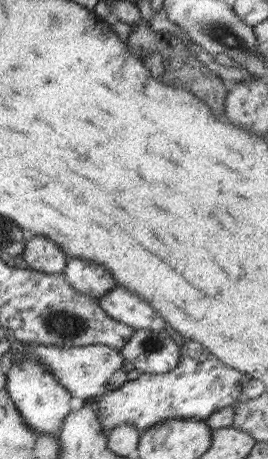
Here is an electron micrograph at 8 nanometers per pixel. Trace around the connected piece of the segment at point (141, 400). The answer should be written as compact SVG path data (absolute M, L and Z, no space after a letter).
M181 339L179 346L180 361L174 371L168 371L162 375L141 373L137 379L126 380L120 387L112 391L108 390L105 394L91 398L91 401L93 401L97 407L97 418L107 433L112 430L113 427L118 427L125 423L137 427L139 431L143 433L162 420L170 418L205 420L215 411L220 411L239 399L244 386L251 380L246 374L222 363L215 355L206 351L200 343L182 341Z

